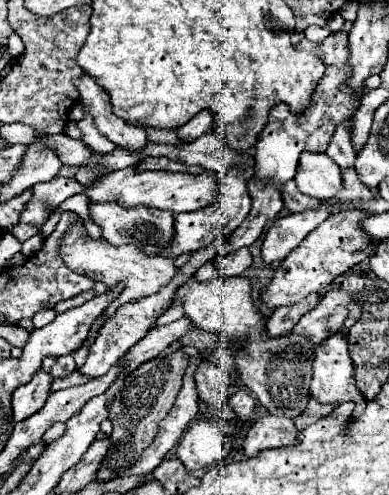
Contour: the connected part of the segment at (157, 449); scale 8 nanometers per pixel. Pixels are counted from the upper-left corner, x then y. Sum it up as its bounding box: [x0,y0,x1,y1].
[126,356,200,474]

